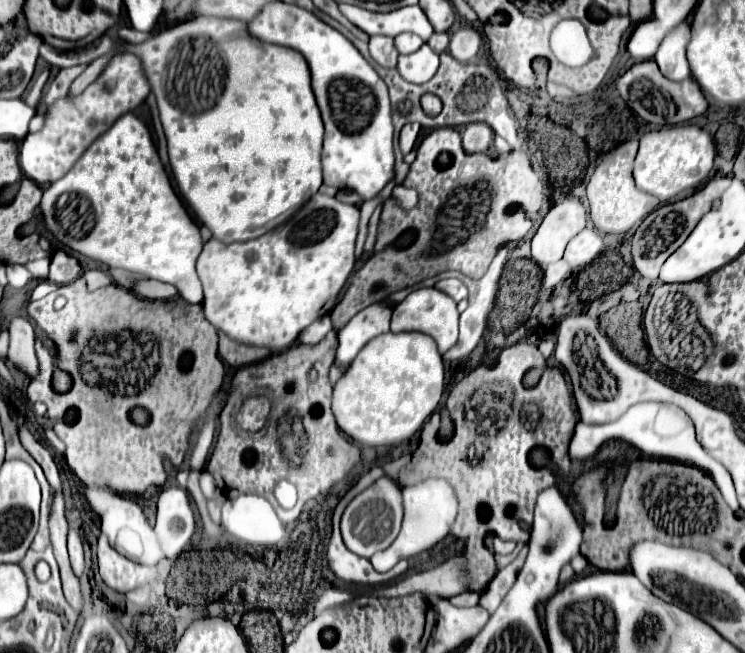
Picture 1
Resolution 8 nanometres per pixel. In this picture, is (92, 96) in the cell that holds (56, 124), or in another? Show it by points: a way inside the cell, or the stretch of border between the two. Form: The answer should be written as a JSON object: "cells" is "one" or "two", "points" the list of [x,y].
{"cells":"one","points":[[81,121]]}

